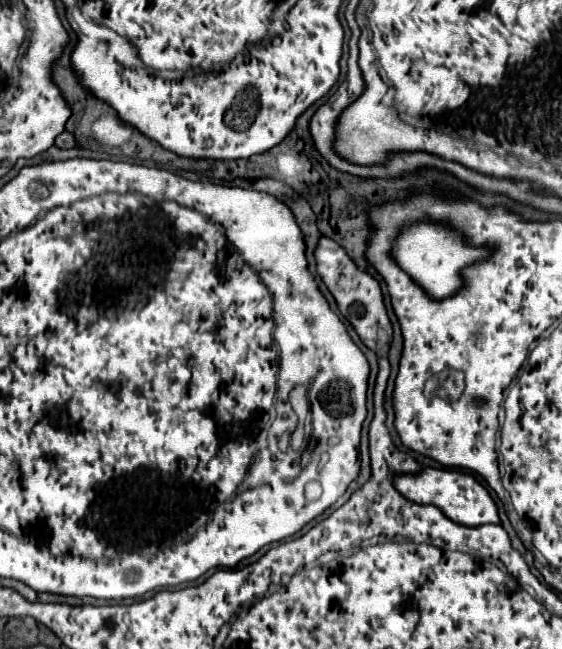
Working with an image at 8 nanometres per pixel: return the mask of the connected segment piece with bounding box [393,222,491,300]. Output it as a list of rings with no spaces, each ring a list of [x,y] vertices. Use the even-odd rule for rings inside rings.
[[[419,222],[413,224],[411,228],[405,228],[399,238],[397,238],[397,248],[393,250],[393,256],[399,260],[401,268],[415,278],[415,282],[421,284],[433,298],[447,298],[449,294],[455,294],[461,286],[461,276],[459,270],[465,268],[467,264],[473,264],[477,260],[483,260],[491,254],[489,248],[473,248],[469,246],[455,230],[439,224],[427,224]]]

